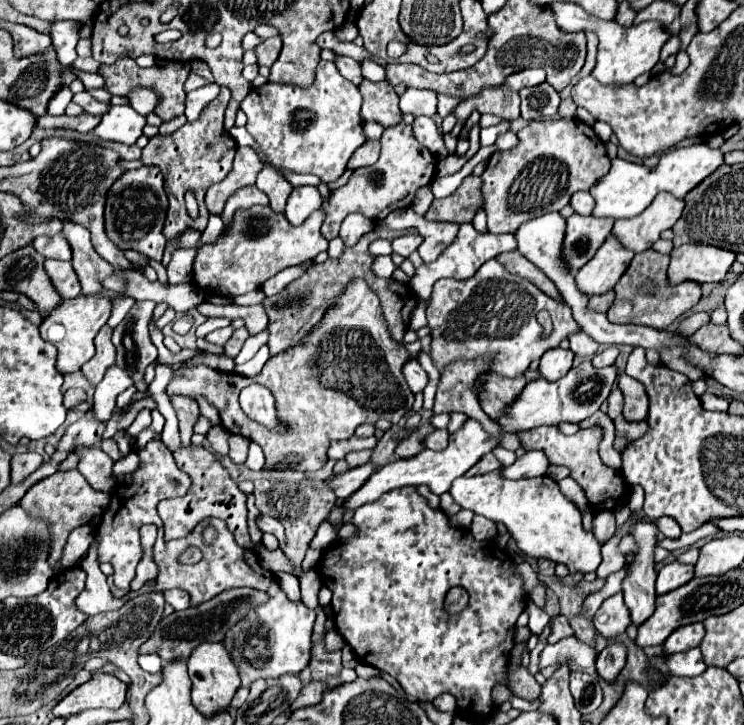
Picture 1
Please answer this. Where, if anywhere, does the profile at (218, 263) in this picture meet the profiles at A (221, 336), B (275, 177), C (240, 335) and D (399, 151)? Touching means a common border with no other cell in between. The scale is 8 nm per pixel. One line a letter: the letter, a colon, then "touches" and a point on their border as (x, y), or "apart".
A: apart
B: touches (274, 209)
C: apart
D: touches (321, 225)

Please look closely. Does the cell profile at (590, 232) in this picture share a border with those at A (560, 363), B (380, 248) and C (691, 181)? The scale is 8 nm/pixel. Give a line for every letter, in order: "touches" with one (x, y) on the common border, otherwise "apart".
A: apart
B: apart
C: touches (602, 217)

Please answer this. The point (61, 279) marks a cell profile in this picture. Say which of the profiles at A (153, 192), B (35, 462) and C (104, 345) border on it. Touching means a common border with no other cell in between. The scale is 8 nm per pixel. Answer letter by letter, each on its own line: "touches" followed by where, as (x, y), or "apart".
A: apart
B: apart
C: apart

